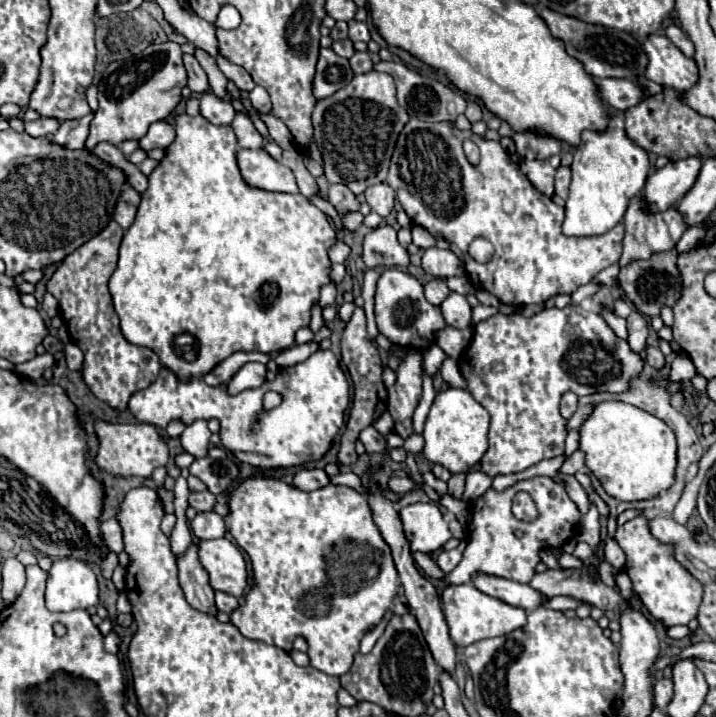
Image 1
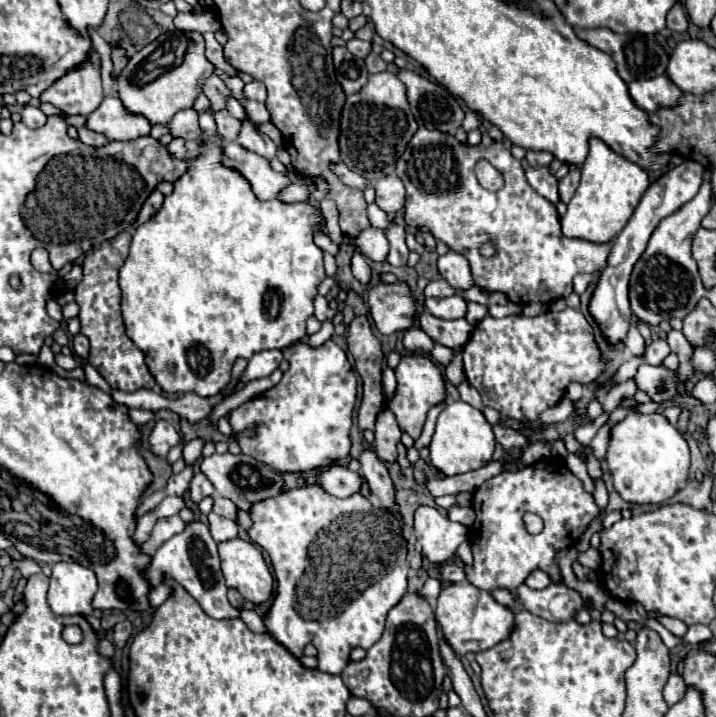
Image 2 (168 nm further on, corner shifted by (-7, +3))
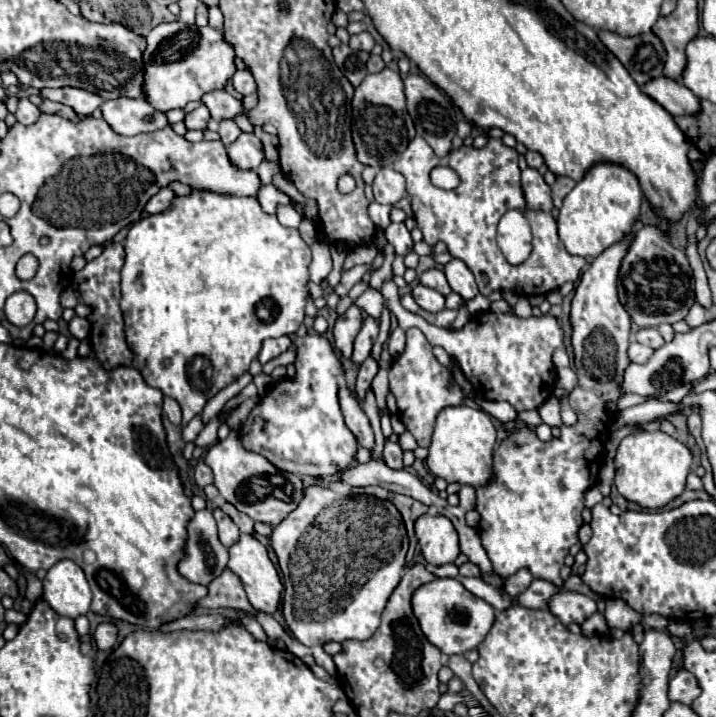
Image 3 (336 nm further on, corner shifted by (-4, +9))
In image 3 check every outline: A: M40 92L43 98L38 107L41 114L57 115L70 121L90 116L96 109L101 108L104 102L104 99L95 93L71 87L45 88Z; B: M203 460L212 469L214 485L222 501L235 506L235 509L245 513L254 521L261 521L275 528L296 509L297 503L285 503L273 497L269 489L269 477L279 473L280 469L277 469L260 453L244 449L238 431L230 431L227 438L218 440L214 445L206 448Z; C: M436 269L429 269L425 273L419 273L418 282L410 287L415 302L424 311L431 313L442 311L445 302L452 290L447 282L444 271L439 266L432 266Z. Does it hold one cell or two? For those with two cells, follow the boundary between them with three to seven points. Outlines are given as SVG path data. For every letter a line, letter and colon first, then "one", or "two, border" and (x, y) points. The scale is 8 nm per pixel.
A: two, border (43, 98), (66, 104), (78, 117)
B: one
C: two, border (418, 282), (438, 290), (445, 298)

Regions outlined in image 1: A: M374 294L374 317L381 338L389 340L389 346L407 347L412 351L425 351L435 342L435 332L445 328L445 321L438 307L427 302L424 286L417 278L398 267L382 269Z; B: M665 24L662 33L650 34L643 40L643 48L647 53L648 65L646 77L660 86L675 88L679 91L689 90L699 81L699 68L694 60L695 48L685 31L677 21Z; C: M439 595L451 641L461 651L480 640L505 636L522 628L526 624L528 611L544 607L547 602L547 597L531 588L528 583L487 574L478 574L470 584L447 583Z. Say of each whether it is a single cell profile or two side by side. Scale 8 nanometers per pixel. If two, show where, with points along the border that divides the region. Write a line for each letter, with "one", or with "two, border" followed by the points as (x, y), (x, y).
A: one
B: two, border (661, 33), (665, 34), (685, 54), (693, 57)
C: two, border (471, 583), (480, 591), (527, 611)

